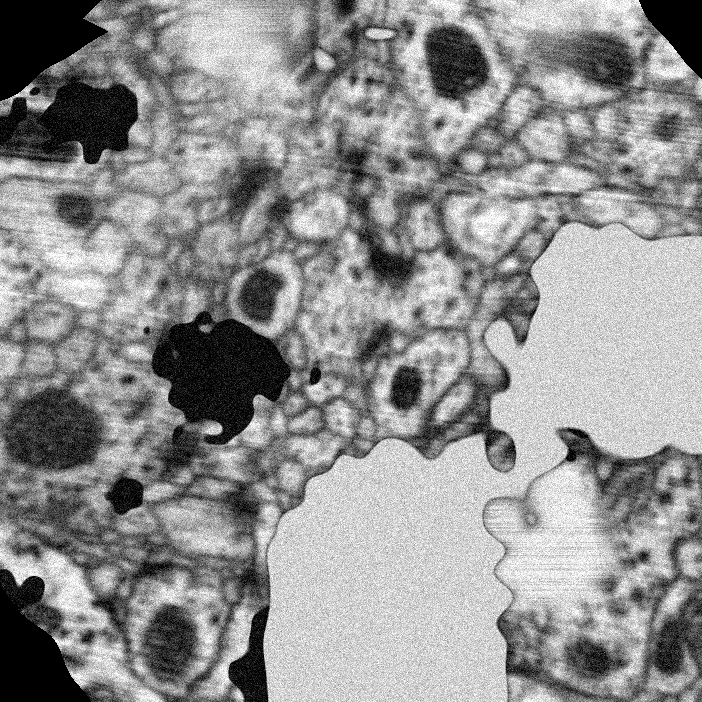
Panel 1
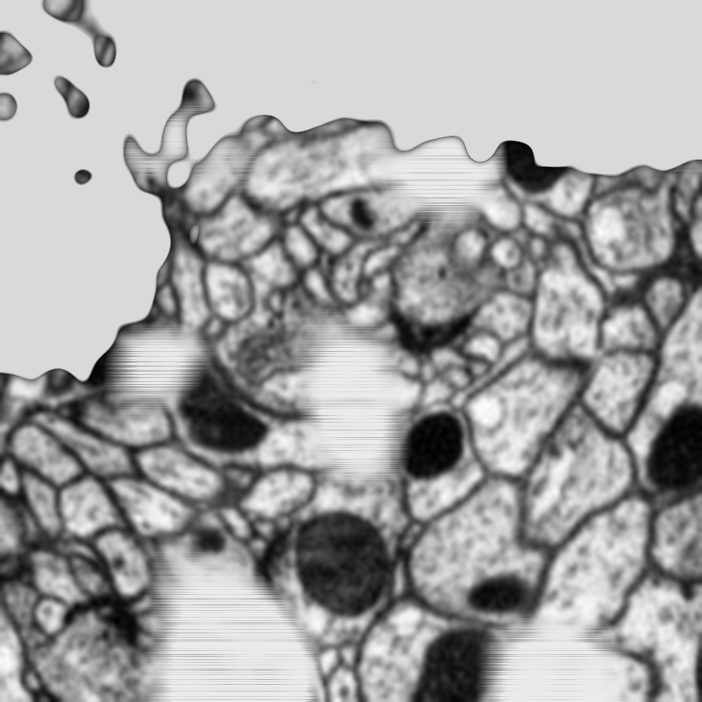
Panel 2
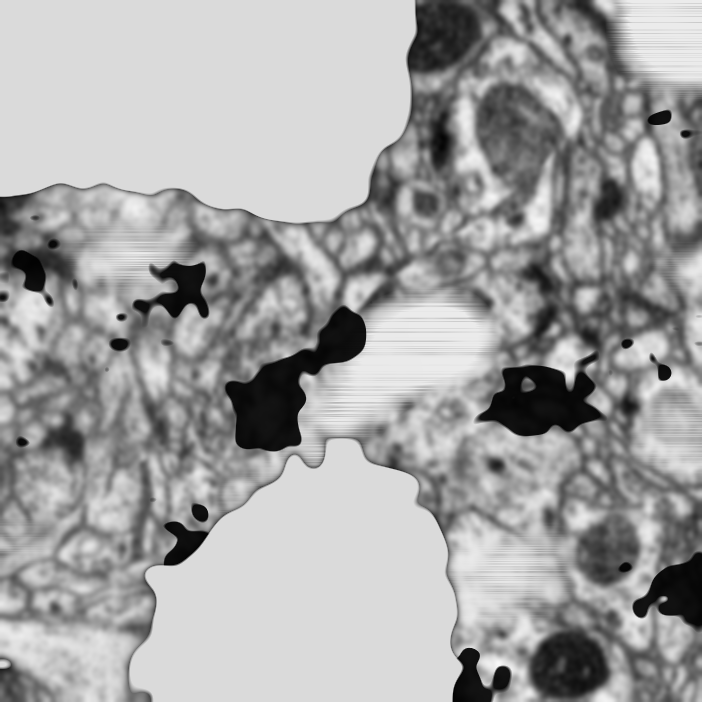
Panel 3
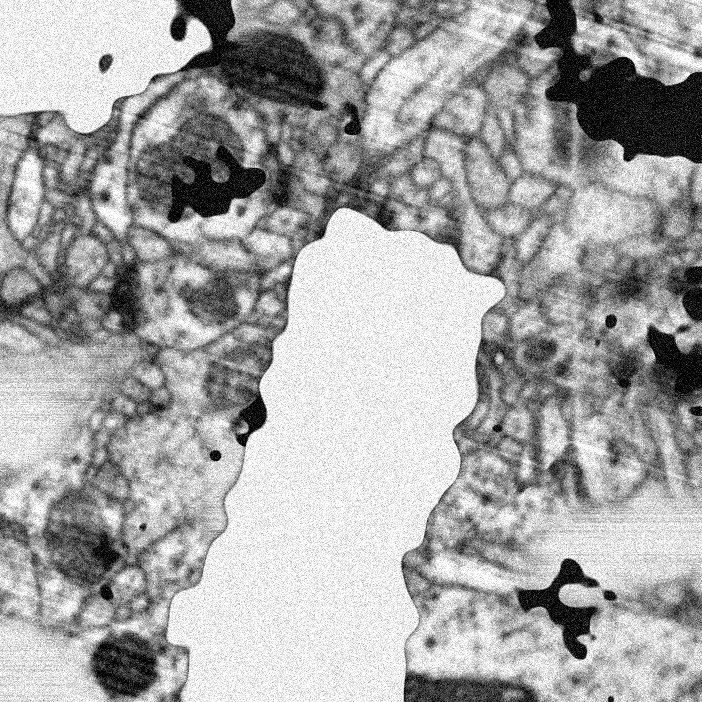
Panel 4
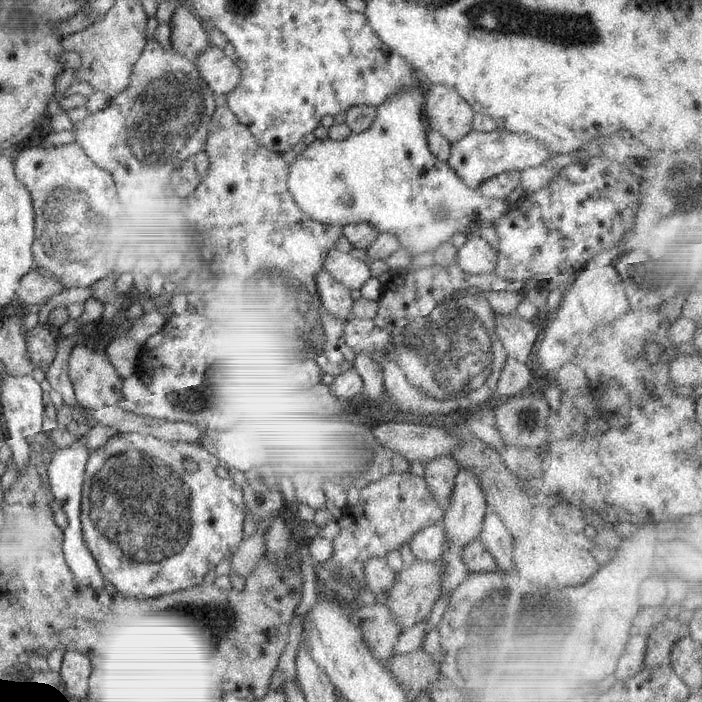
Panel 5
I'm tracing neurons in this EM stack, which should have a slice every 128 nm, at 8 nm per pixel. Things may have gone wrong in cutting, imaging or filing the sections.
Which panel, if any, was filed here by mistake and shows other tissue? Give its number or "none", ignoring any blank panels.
2

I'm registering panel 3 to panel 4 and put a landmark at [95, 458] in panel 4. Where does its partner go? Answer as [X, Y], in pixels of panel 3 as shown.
[585, 465]

